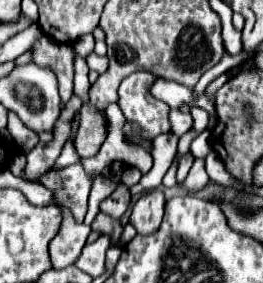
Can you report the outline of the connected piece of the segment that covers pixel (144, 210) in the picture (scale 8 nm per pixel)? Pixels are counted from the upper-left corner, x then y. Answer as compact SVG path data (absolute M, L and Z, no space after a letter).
M161 189L149 191L143 195L135 205L131 213L131 223L137 229L137 235L153 235L157 233L161 221L163 221L163 205L165 197Z

